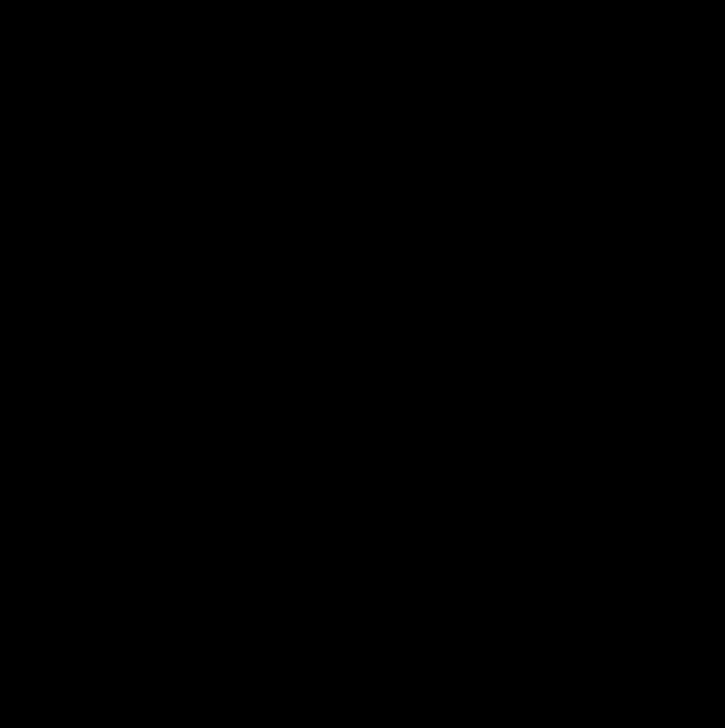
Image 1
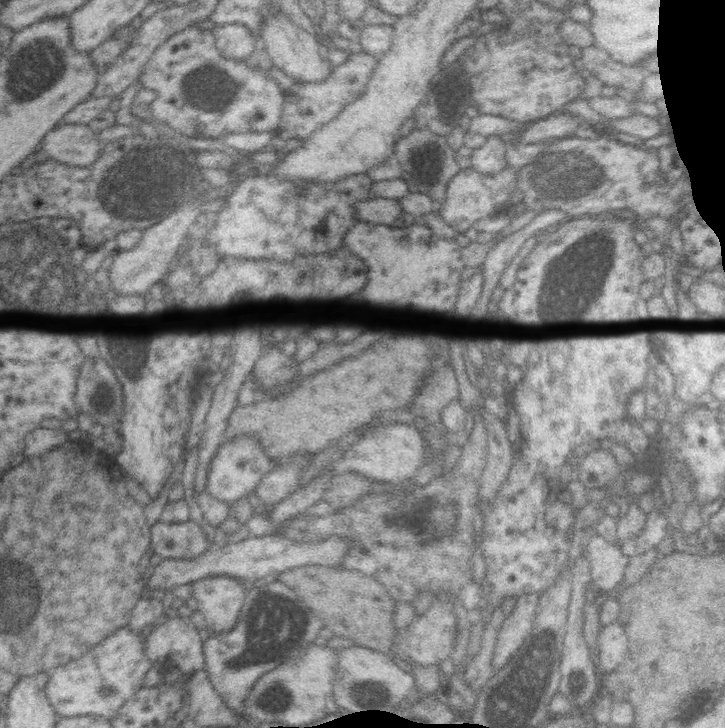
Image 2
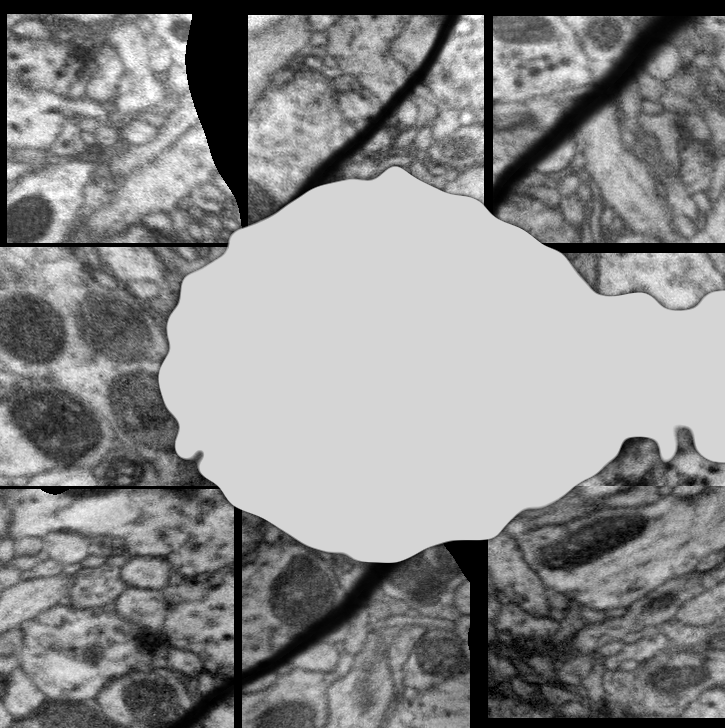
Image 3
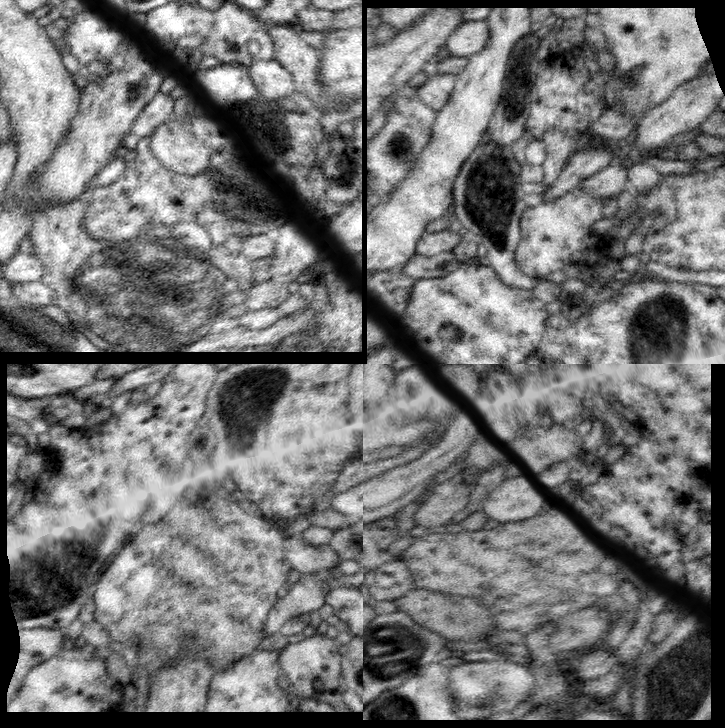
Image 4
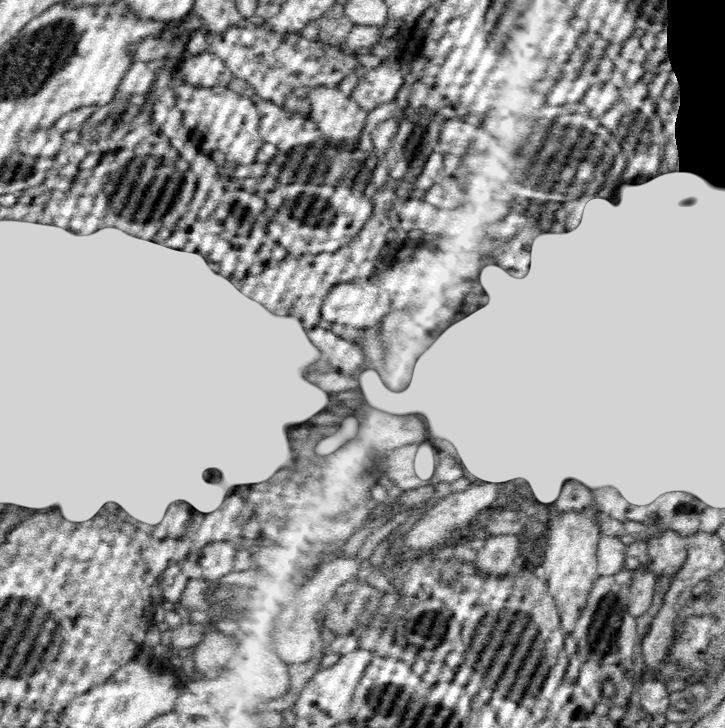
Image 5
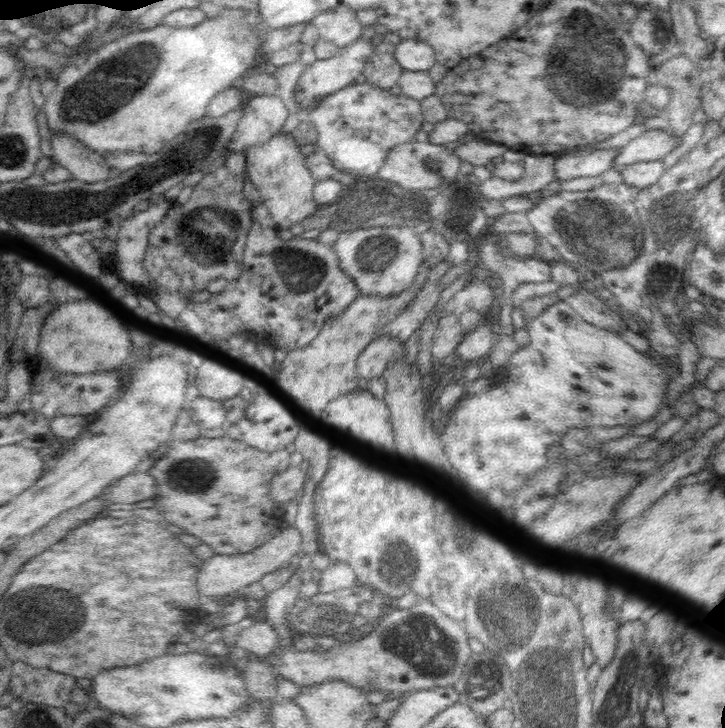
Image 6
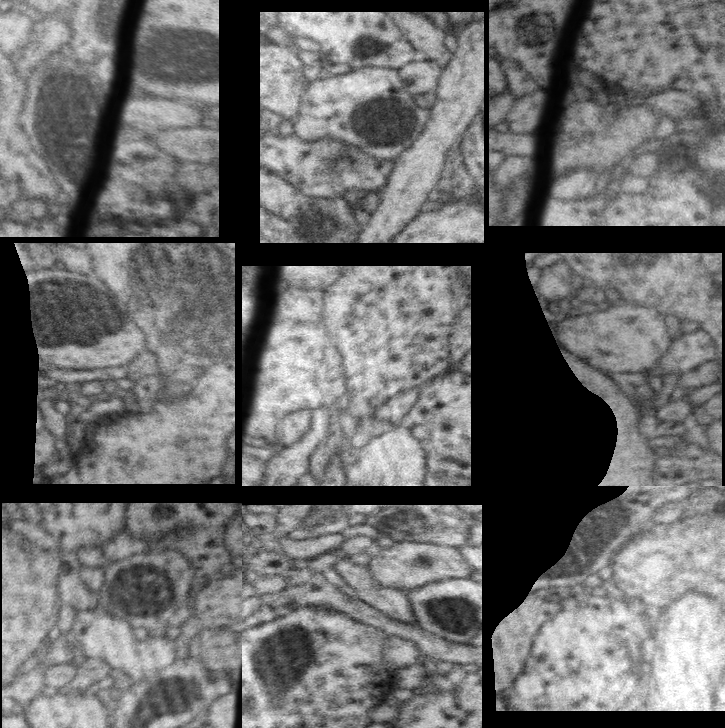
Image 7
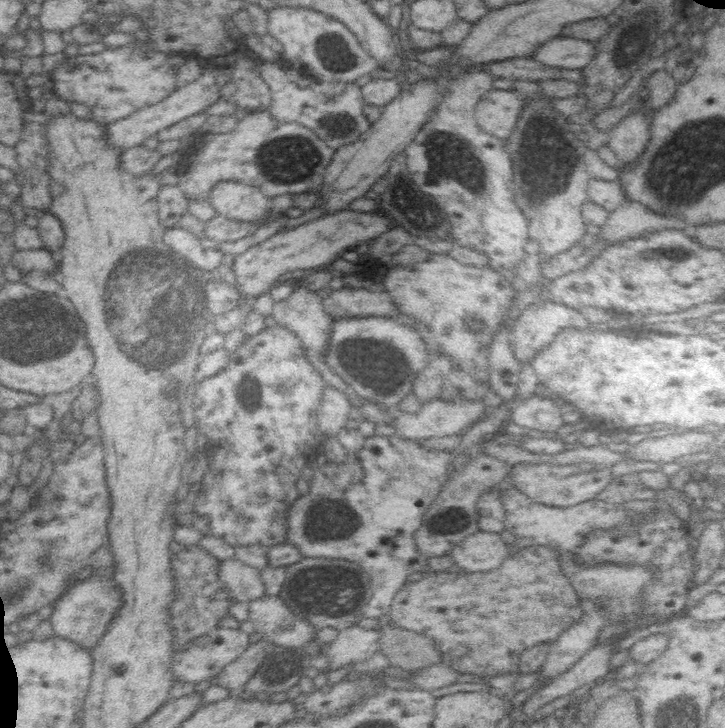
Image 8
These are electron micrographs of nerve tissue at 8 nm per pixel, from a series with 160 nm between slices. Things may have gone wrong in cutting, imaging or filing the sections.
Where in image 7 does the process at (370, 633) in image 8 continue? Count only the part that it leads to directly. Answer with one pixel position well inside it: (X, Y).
(99, 634)

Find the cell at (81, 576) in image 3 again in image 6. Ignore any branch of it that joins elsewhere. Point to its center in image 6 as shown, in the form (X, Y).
(383, 70)

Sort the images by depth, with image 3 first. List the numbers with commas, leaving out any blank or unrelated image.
3, 6, 5, 2, 4, 7, 8

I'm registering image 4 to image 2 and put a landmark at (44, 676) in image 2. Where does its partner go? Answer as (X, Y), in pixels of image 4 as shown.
(192, 703)

